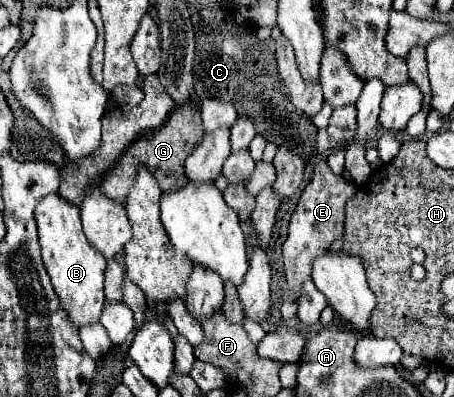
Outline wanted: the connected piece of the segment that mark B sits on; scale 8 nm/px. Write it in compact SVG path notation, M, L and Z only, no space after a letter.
M48 195L36 205L36 223L38 223L38 241L42 247L42 261L52 279L54 291L70 317L70 323L80 331L90 323L98 323L104 307L104 269L106 259L90 247L82 225L80 209L60 195Z

